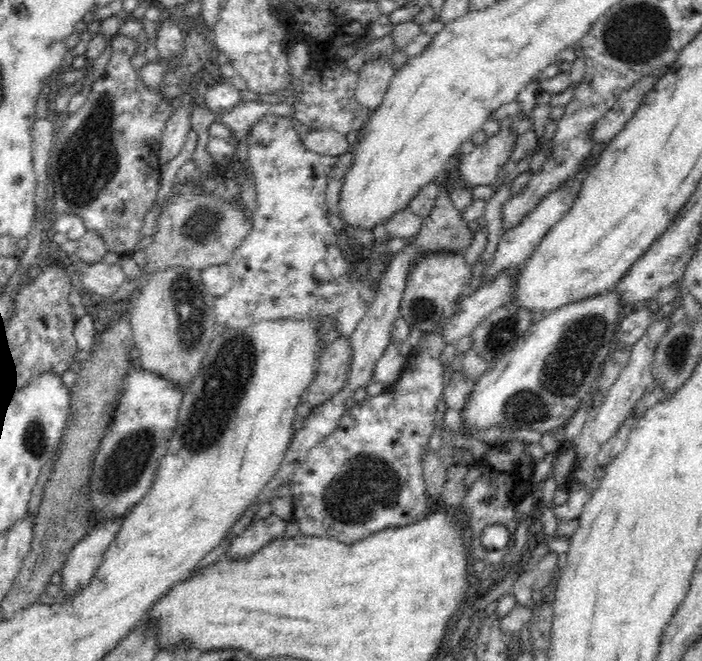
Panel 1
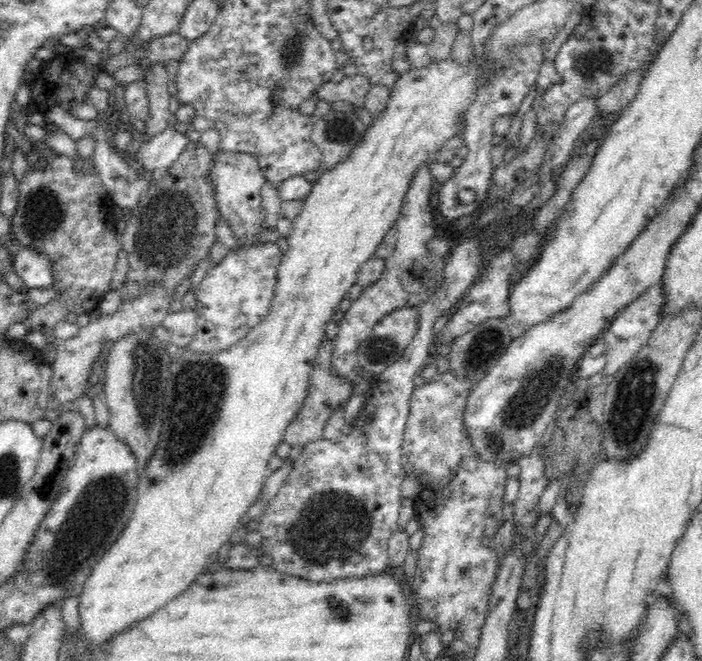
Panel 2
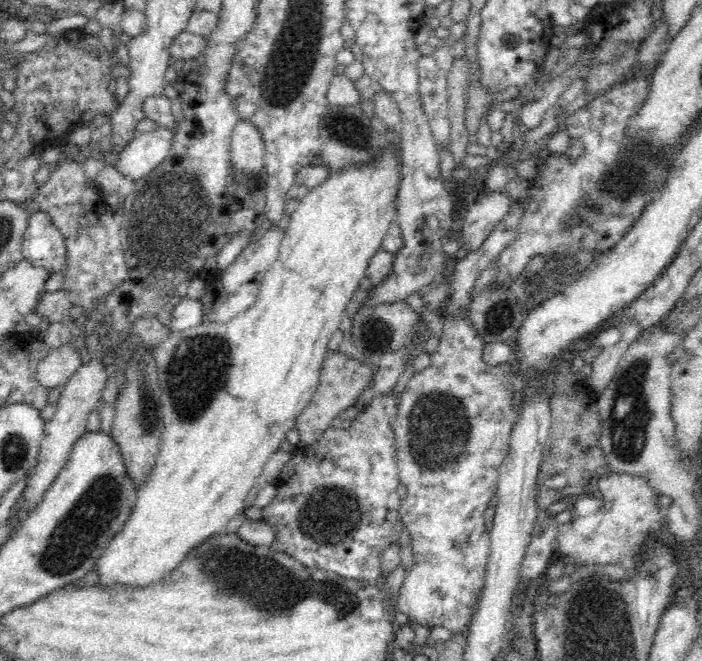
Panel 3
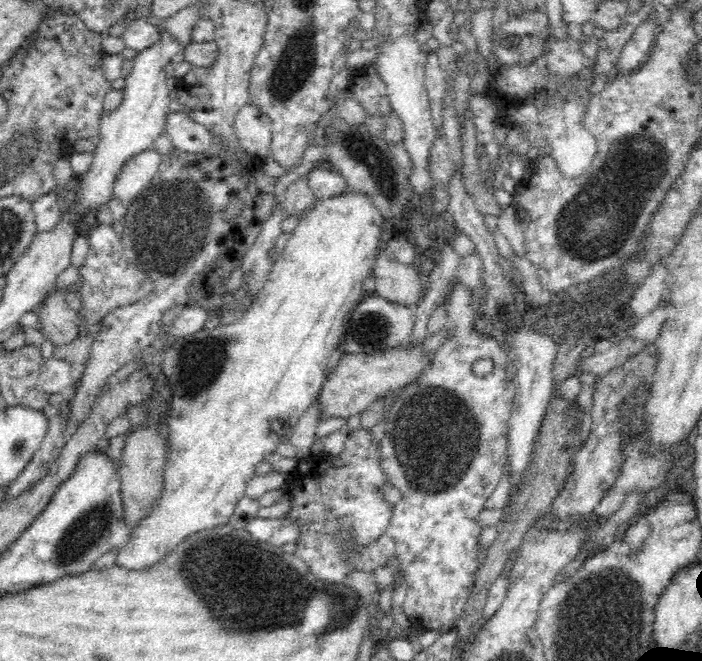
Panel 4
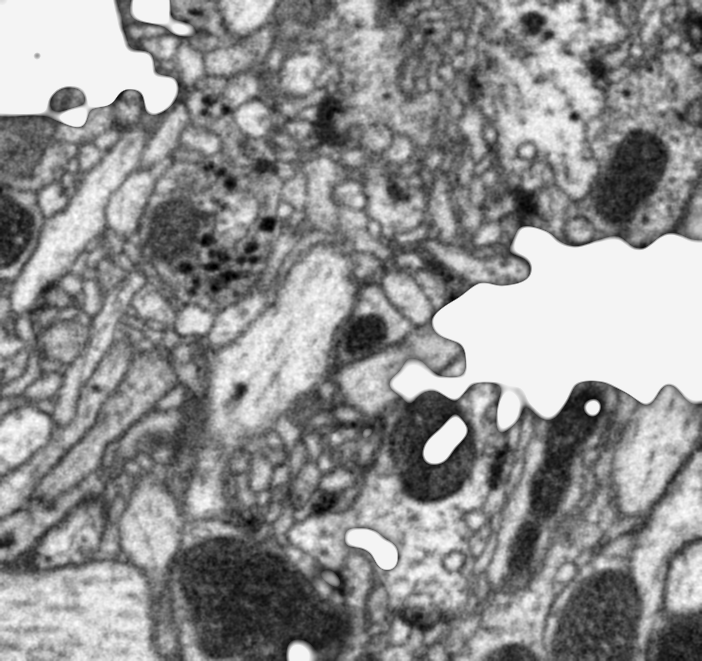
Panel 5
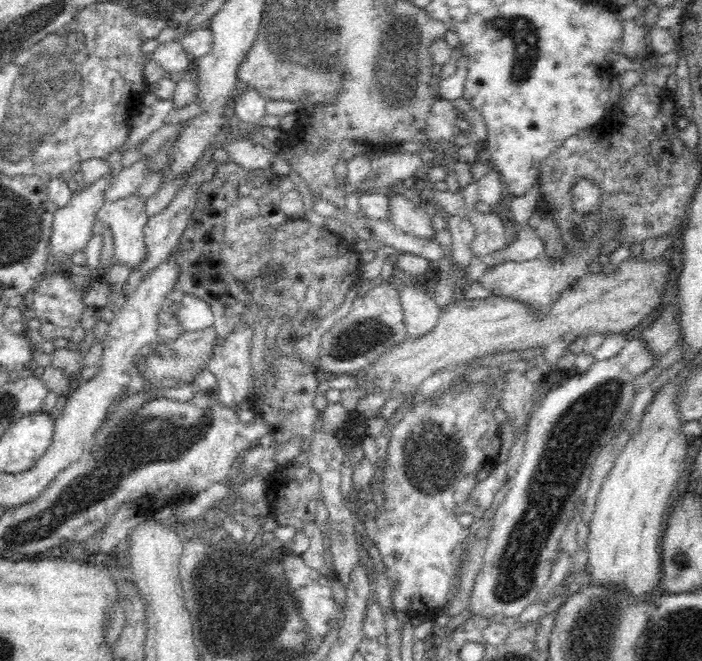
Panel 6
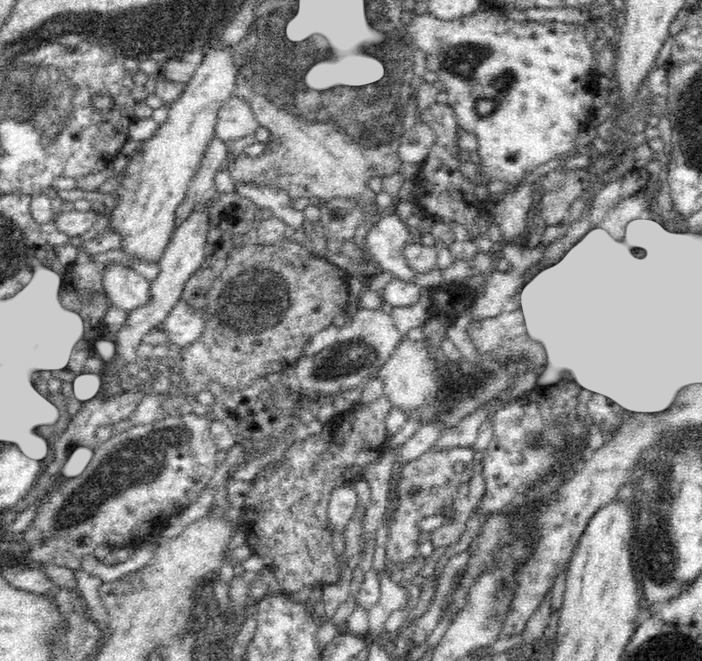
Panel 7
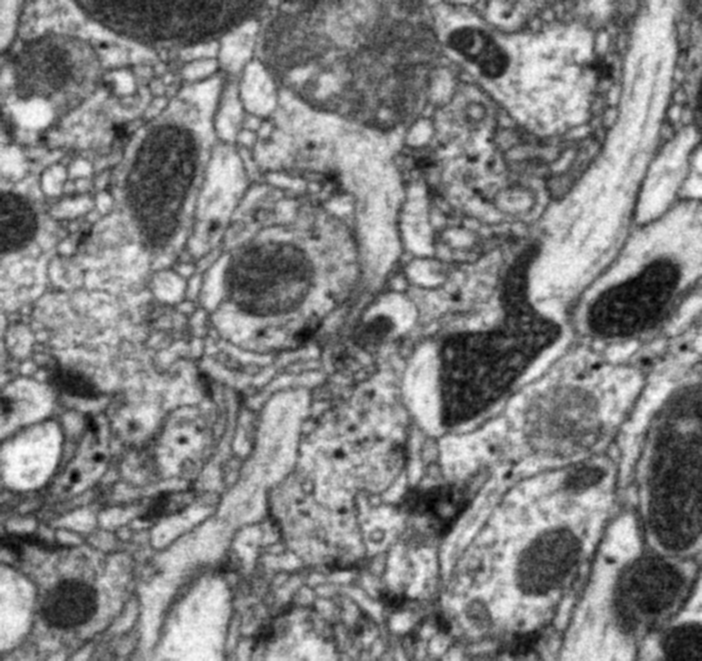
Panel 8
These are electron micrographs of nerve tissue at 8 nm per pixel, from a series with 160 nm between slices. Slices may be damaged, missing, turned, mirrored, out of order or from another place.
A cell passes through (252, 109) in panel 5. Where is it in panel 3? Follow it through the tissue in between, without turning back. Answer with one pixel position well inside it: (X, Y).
(248, 152)

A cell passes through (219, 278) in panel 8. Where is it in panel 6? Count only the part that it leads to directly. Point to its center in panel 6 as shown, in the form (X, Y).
(193, 315)

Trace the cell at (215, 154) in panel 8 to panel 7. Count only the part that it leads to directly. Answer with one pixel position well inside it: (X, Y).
(184, 253)

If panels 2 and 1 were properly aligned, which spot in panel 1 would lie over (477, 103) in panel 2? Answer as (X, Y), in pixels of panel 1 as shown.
(523, 67)

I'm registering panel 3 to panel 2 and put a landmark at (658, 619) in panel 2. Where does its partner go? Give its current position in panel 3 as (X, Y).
(656, 608)

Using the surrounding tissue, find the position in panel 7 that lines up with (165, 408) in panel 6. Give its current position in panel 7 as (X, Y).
(148, 431)

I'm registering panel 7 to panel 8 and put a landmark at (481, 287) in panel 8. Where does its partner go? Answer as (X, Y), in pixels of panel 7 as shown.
(464, 310)

